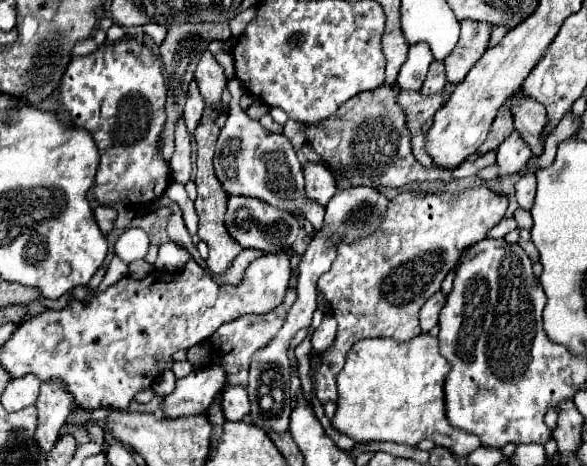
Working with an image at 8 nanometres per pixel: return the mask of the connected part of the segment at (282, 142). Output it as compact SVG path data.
M235 102L231 104L227 124L221 128L217 140L215 174L227 194L251 196L287 212L299 210L305 220L309 220L315 228L321 228L325 208L307 198L301 162L297 160L291 142L283 134L267 132L257 120L249 120L249 116L245 116L245 112Z

